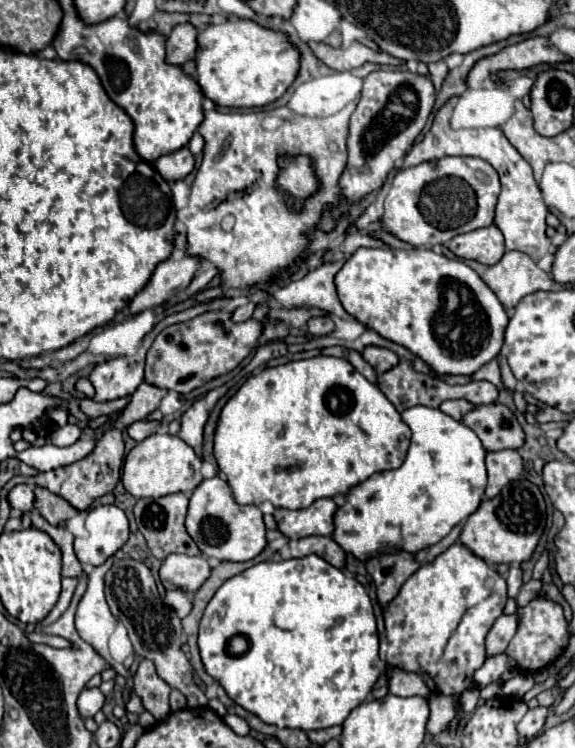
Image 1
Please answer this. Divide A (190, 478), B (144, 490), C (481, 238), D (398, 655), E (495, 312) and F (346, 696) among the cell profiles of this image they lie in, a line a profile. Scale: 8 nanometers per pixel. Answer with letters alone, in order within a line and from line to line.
A B
C
D
E
F

